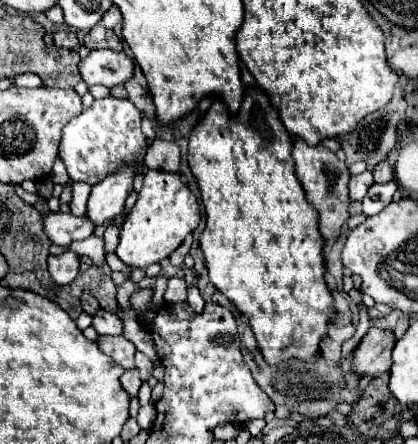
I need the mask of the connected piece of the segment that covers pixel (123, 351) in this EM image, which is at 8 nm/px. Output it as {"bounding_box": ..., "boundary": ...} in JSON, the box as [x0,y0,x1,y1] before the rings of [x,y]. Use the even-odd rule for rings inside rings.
{"bounding_box":[98,337,136,369],"boundary":[[[100,337],[98,347],[110,355],[120,367],[130,369],[134,367],[134,353],[136,347],[126,339],[126,337]]]}

